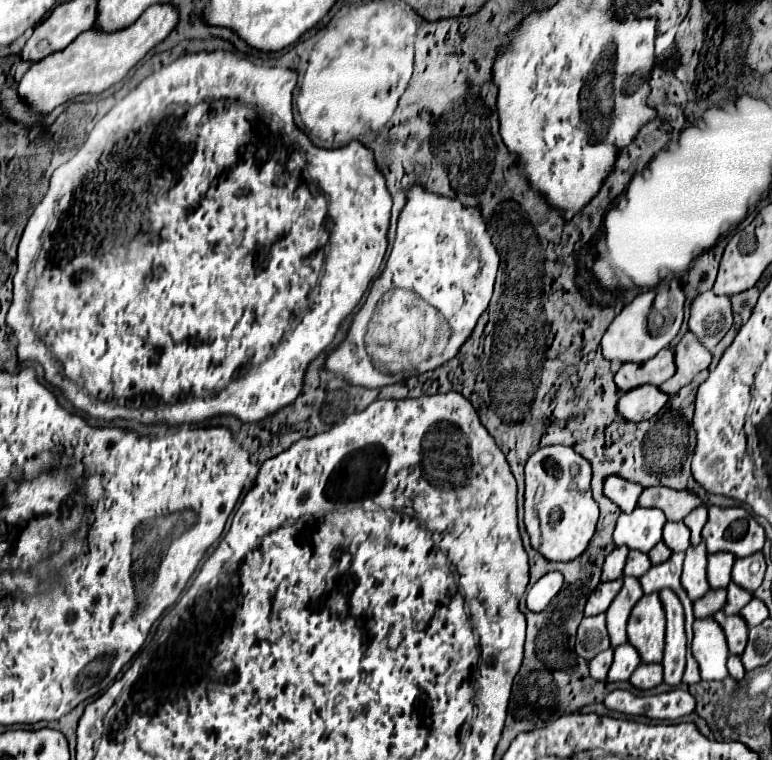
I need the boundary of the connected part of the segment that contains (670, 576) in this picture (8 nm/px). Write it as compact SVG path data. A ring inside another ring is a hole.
M672 553L672 557L666 561L666 563L660 563L660 565L654 565L646 575L640 577L640 583L642 583L642 589L644 593L654 593L654 591L660 591L664 587L670 587L674 591L680 593L682 601L688 605L692 605L688 593L684 591L682 583L680 583L680 575L682 575L682 561L684 561L684 553Z

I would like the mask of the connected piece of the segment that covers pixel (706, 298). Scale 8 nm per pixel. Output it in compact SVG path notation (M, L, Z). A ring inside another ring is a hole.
M714 291L700 293L690 307L690 331L698 337L698 341L710 351L716 347L716 343L726 335L726 331L732 327L732 311L730 311L730 297L716 295Z

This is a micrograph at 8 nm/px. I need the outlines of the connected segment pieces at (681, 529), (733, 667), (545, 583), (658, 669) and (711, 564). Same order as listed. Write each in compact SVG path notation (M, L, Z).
M668 521L664 525L664 535L662 541L668 545L672 551L686 551L690 547L690 531L682 521Z
M730 655L730 657L728 657L728 673L730 673L730 677L736 679L736 681L742 681L742 679L744 679L746 669L744 669L744 665L742 665L742 661L740 661L738 655Z
M552 571L552 573L546 573L544 577L538 579L538 583L528 591L528 597L526 597L526 605L530 611L542 611L548 607L548 603L554 599L554 595L560 591L562 587L562 573L558 571Z
M640 663L630 677L630 683L638 689L652 689L662 683L662 665L660 663Z
M724 551L724 553L712 553L708 555L708 581L712 589L720 589L726 587L732 579L730 579L730 571L734 565L734 555Z

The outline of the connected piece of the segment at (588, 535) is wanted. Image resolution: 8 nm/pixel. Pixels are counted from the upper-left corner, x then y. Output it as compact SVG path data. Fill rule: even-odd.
M550 445L538 449L526 463L526 501L524 523L530 533L532 547L548 561L570 561L578 557L594 535L598 521L598 503L590 491L592 467L574 449ZM570 465L578 465L578 473L570 475ZM542 491L542 495L538 495Z

